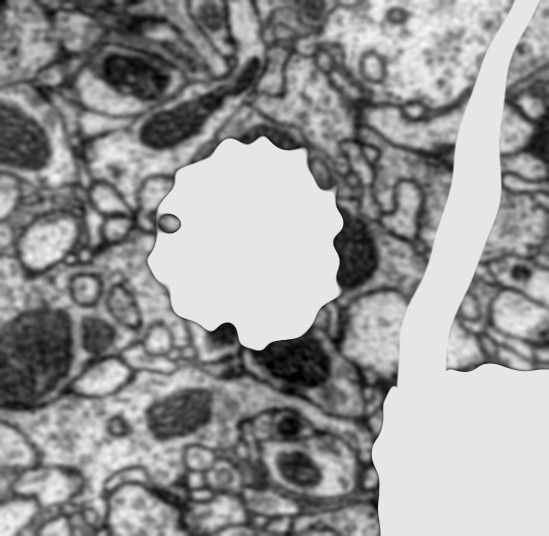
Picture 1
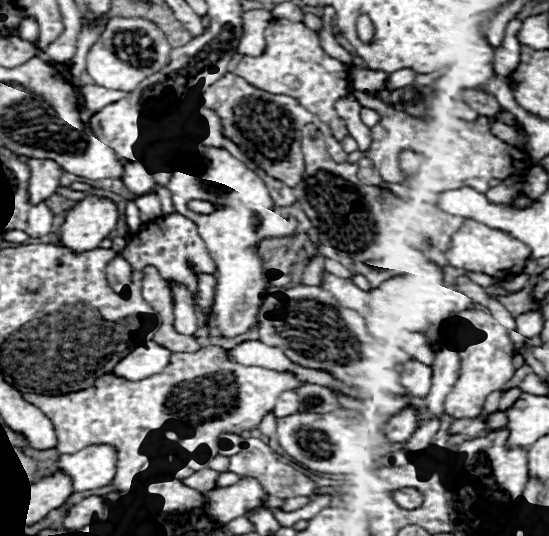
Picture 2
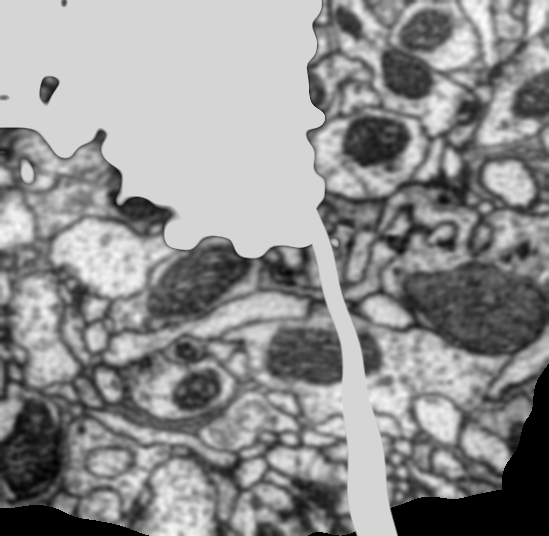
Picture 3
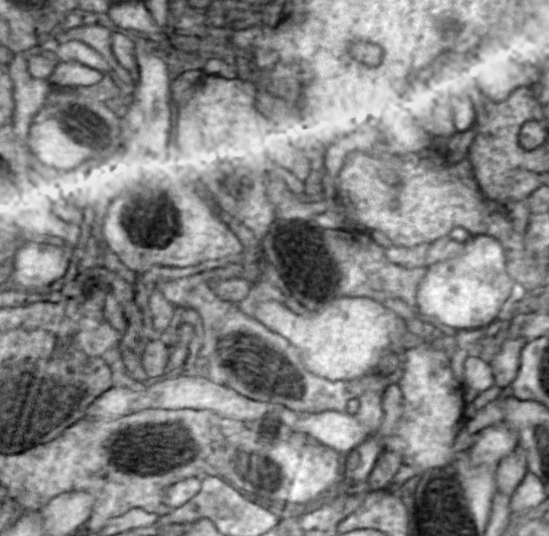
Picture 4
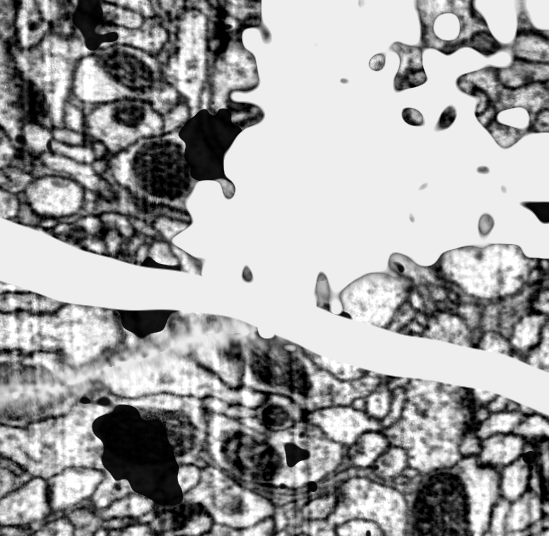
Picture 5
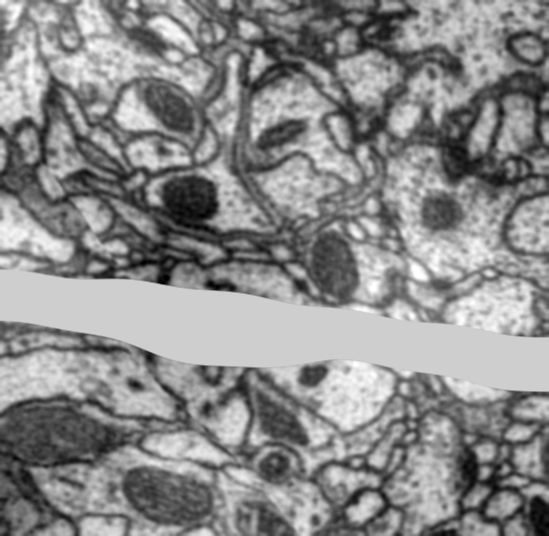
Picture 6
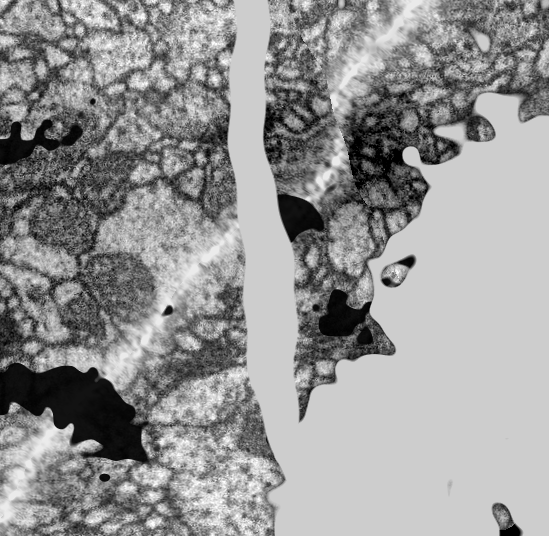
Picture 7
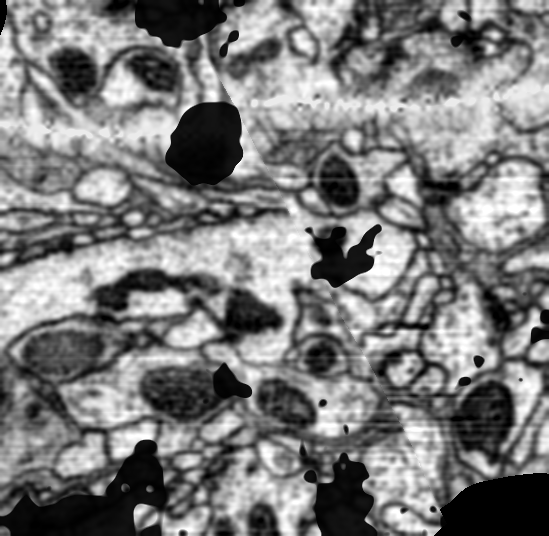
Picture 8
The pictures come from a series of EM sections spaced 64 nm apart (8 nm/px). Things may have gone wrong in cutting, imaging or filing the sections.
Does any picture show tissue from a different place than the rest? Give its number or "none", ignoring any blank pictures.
7

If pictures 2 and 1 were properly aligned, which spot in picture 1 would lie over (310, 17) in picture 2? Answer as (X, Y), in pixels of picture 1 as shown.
(319, 51)

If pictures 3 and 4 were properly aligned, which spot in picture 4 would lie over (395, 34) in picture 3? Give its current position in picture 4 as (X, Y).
(110, 126)

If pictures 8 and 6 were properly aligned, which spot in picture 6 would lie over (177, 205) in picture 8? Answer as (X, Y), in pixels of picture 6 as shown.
(161, 237)

